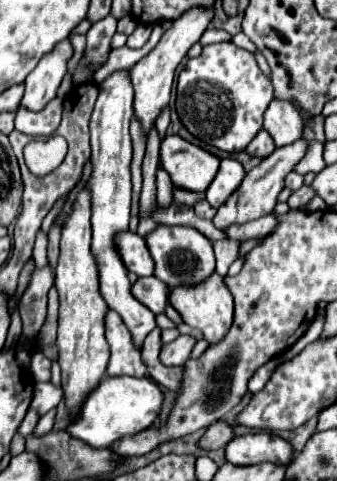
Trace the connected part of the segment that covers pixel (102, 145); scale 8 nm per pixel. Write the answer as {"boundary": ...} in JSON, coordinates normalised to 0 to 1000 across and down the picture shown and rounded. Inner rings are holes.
{"boundary":[[[383,146],[329,150],[294,175],[294,200],[282,212],[282,229],[270,237],[264,270],[270,270],[270,366],[252,378],[252,391],[270,407],[270,466],[276,466],[276,507],[270,524],[288,541],[294,565],[294,603],[306,624],[329,644],[341,644],[407,719],[424,715],[430,699],[460,682],[460,653],[407,628],[389,607],[383,561],[359,541],[359,528],[341,511],[341,491],[353,482],[383,478],[383,432],[389,432],[389,283],[383,283],[383,254],[395,241],[395,175]]]}

